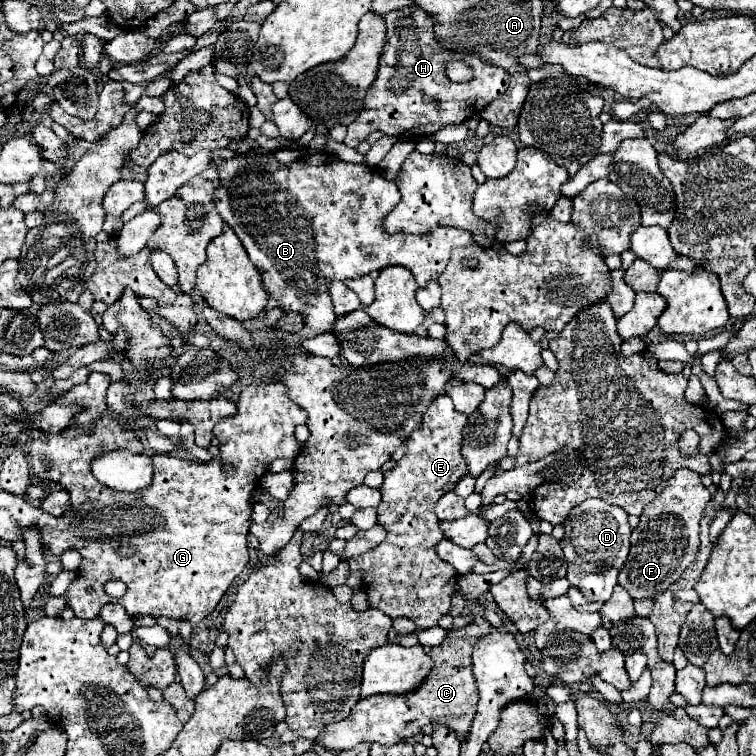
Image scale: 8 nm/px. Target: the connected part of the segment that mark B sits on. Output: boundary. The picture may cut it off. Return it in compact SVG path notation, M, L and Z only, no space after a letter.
M315 152L305 154L291 164L277 162L275 156L267 158L263 154L239 154L231 160L219 164L219 190L215 192L215 206L225 224L233 228L245 246L251 262L261 272L265 292L275 298L283 314L299 314L303 318L303 328L297 332L285 332L273 328L277 344L281 350L299 350L301 340L309 340L317 334L331 332L337 320L333 312L333 300L329 296L329 284L333 280L345 282L347 278L355 280L373 270L383 270L385 266L403 266L415 276L419 286L425 286L429 280L445 270L453 246L471 246L475 244L473 236L459 228L437 228L431 234L387 234L383 228L385 216L401 200L401 194L393 180L387 180L379 170L367 164L343 162L333 154Z

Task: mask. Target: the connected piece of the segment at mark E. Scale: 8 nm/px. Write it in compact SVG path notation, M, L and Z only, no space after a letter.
M447 394L433 400L423 416L421 428L417 428L407 440L407 454L395 468L385 472L385 482L379 488L383 500L377 514L381 514L379 524L387 526L385 542L359 558L347 560L351 572L361 572L369 608L377 608L393 620L410 618L418 630L437 625L441 616L449 614L451 596L457 586L457 572L435 552L437 542L445 538L435 516L435 504L467 474L461 456L465 424L467 416L453 408Z

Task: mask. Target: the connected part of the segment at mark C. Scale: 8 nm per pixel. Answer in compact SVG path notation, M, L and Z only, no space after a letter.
M477 618L473 624L449 630L445 642L431 650L435 666L425 684L421 684L421 688L405 696L377 694L359 700L353 712L345 720L325 726L323 734L317 736L317 744L321 744L325 750L331 752L355 748L361 742L367 744L379 742L383 746L393 746L395 742L407 742L415 738L421 732L421 728L429 722L441 722L449 726L453 732L469 736L469 728L477 712L477 700L479 700L477 682L473 680L471 674L471 650L473 644L479 640L479 636L483 636L485 632L491 632L491 624L485 618Z

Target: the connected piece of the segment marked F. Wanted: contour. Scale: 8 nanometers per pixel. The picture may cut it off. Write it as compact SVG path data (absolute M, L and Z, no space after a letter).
M679 468L663 492L645 506L639 526L631 532L629 558L619 574L619 586L623 586L633 600L657 598L657 594L665 592L665 588L689 568L699 552L699 522L709 500L711 494L701 484L701 476L689 468Z

